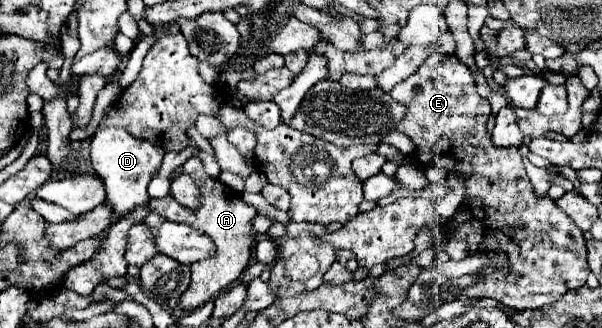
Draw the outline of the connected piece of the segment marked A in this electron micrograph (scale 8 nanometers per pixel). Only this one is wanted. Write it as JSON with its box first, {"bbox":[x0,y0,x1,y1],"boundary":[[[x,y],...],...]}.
{"bbox":[149,157,257,311],"boundary":[[[191,157],[187,159],[179,169],[175,169],[171,173],[169,179],[177,177],[177,173],[185,173],[185,175],[191,175],[201,191],[201,197],[199,197],[199,207],[193,211],[193,209],[187,209],[183,205],[179,205],[171,195],[167,195],[169,203],[157,203],[157,199],[151,199],[149,201],[149,207],[151,211],[157,211],[159,215],[167,217],[169,221],[177,221],[177,223],[187,223],[191,227],[197,227],[197,229],[203,229],[217,245],[217,255],[207,259],[205,263],[195,263],[191,267],[191,285],[189,289],[179,297],[179,309],[181,311],[191,311],[191,309],[197,309],[201,307],[203,303],[207,303],[211,297],[215,297],[217,293],[221,293],[223,289],[227,289],[227,285],[231,285],[233,281],[239,279],[239,275],[243,273],[243,269],[247,267],[249,259],[251,259],[251,247],[253,247],[253,241],[255,241],[255,231],[253,231],[253,217],[257,217],[257,209],[247,205],[243,199],[239,199],[241,195],[233,189],[227,191],[227,187],[219,181],[219,179],[211,179],[205,175],[203,171],[203,163],[197,159],[197,157]]]}

